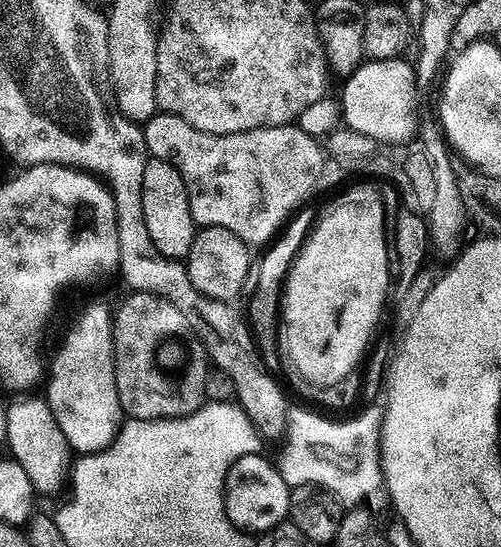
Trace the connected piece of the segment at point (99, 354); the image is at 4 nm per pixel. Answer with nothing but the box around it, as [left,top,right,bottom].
[45,307,124,455]

